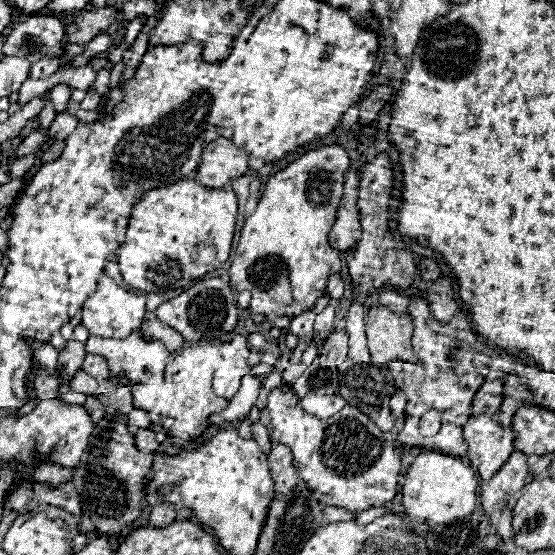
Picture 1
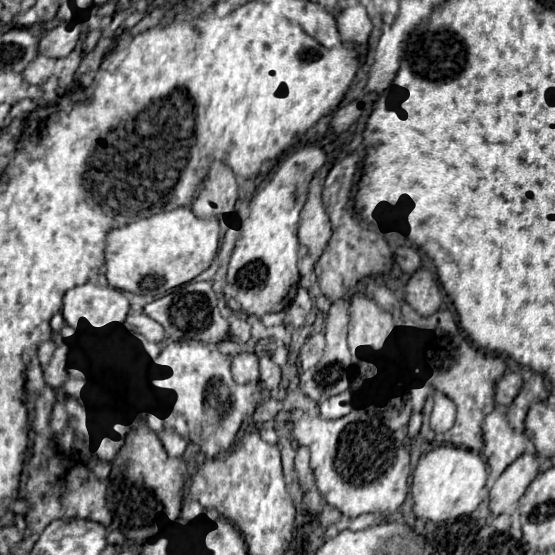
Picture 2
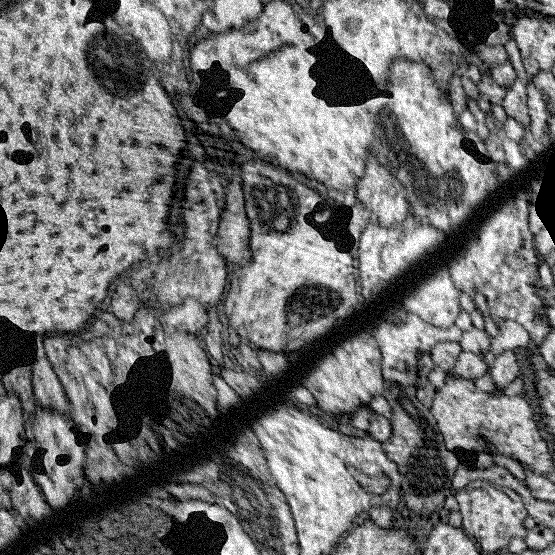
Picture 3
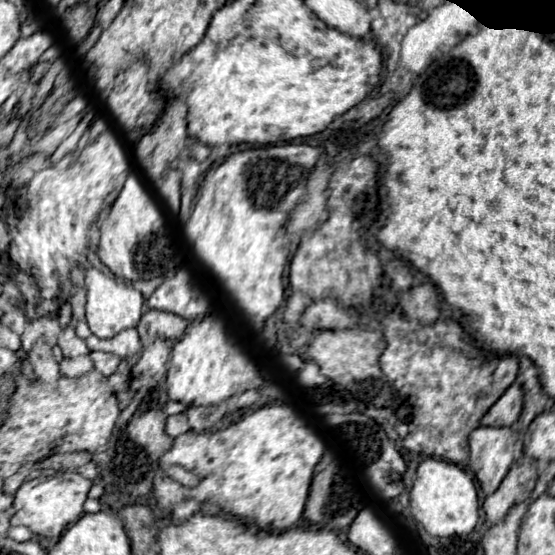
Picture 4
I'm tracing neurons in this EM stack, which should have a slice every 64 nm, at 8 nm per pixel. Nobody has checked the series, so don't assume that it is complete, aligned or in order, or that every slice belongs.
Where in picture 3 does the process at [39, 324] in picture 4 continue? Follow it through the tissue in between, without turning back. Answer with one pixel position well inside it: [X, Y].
[512, 336]

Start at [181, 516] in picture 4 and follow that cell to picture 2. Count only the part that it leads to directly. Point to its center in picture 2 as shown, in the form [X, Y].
[191, 511]

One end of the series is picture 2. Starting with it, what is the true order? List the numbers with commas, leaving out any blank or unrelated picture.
2, 1, 3, 4

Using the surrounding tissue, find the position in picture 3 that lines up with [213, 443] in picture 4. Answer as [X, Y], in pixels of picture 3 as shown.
[350, 449]

